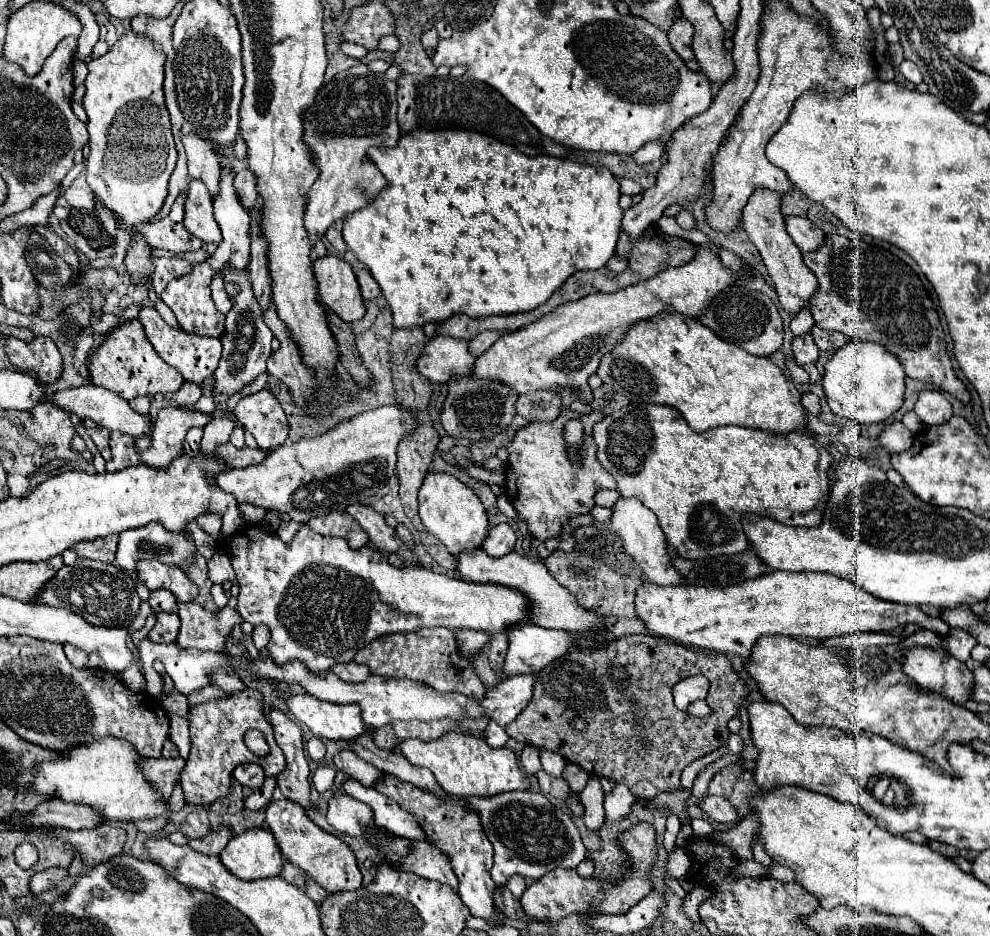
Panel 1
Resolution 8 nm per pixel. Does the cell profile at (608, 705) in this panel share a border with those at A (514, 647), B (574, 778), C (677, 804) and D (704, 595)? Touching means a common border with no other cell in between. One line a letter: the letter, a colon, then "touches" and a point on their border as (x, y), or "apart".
A: touches (553, 659)
B: touches (581, 767)
C: touches (664, 792)
D: touches (688, 645)

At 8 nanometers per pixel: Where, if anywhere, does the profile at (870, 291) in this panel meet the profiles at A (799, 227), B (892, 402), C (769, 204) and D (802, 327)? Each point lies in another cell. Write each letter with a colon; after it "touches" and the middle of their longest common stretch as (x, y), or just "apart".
A: touches (817, 248)
B: touches (885, 349)
C: touches (815, 277)
D: touches (811, 315)

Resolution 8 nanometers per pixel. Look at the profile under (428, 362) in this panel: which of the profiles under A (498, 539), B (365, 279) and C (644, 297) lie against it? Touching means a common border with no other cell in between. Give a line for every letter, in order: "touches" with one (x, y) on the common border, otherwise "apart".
A: apart
B: apart
C: touches (471, 367)

